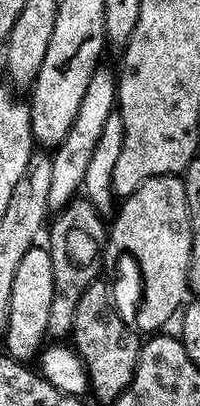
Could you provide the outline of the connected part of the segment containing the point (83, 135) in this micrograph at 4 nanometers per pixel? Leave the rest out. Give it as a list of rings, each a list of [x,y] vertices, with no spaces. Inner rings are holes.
[[[97,70],[93,78],[89,78],[89,87],[85,90],[85,98],[81,98],[81,110],[77,110],[77,118],[73,118],[73,126],[69,126],[69,134],[53,149],[51,165],[53,174],[49,181],[48,209],[64,208],[71,200],[76,199],[77,193],[83,187],[85,170],[93,159],[93,149],[101,139],[101,130],[105,130],[105,122],[117,108],[117,80],[104,70]]]

